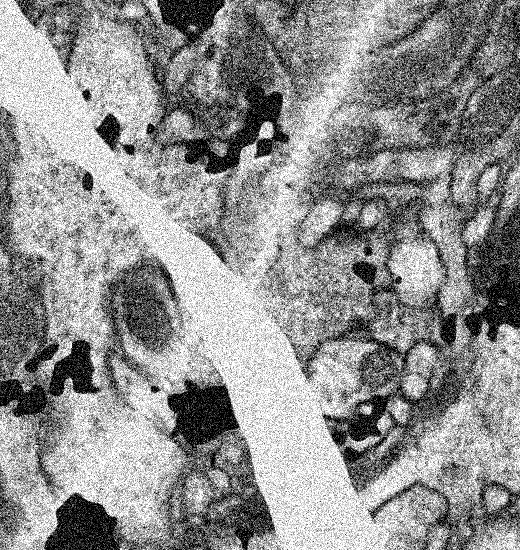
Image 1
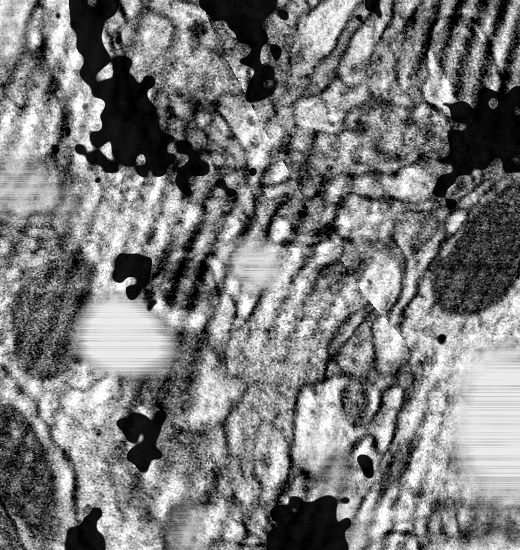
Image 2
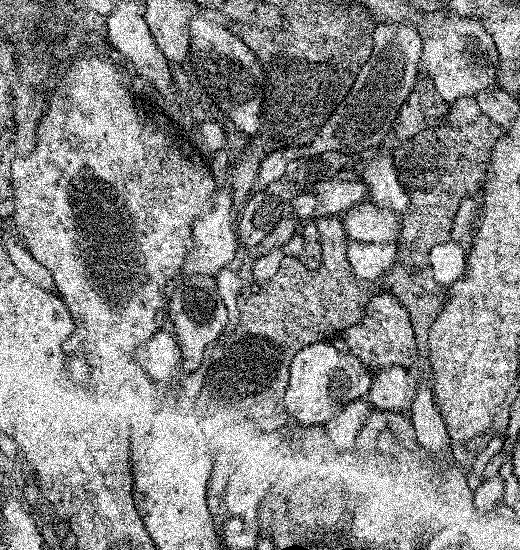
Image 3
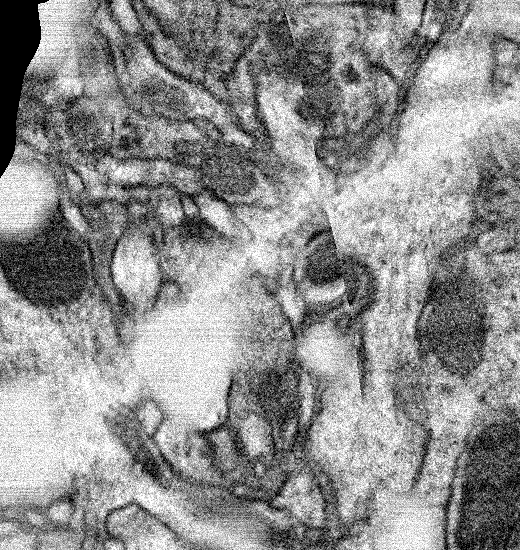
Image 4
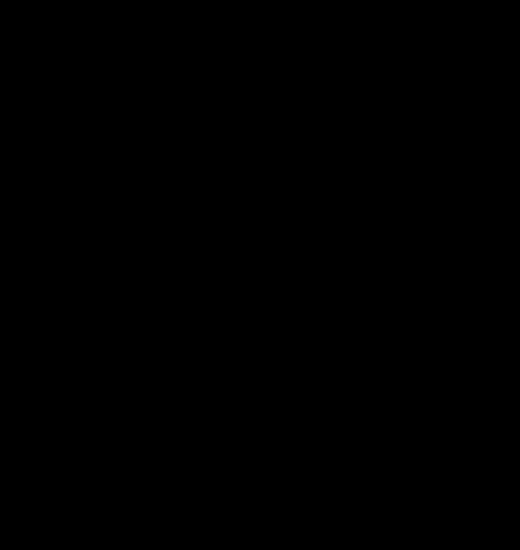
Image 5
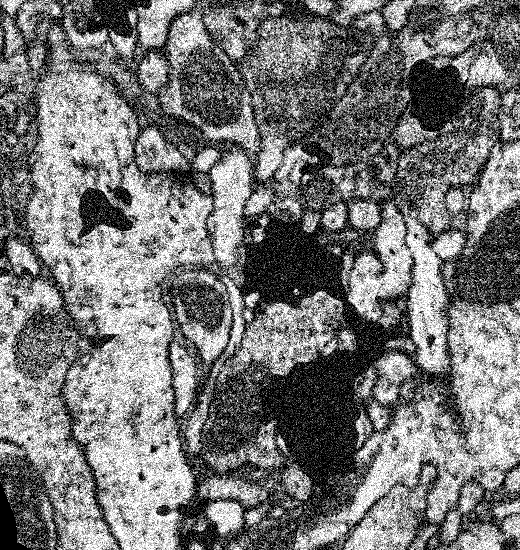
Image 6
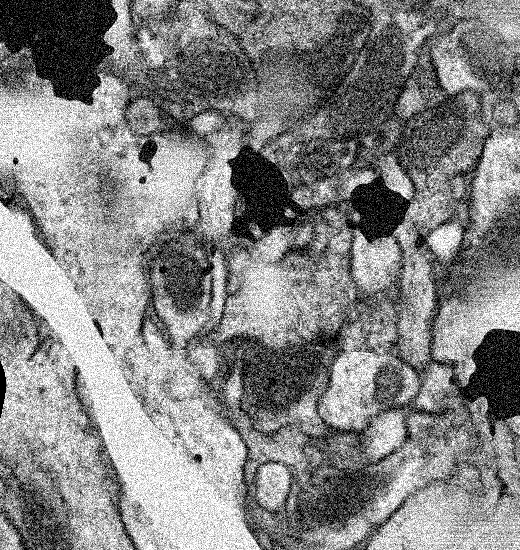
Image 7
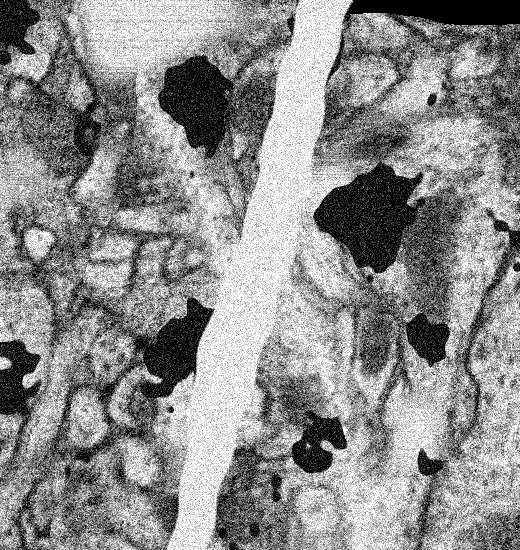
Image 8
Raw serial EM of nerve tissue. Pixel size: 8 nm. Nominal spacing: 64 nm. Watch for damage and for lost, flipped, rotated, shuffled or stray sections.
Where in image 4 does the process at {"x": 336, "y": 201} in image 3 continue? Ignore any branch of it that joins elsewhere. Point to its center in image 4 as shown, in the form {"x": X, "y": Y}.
{"x": 130, "y": 173}

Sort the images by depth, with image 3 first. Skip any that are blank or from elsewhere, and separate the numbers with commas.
3, 8, 7, 6, 1, 4, 2

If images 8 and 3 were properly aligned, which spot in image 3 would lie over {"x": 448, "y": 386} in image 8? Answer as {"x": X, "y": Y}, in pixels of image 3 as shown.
{"x": 96, "y": 342}

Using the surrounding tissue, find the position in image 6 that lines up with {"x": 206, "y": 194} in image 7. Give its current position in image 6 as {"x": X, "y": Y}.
{"x": 217, "y": 234}

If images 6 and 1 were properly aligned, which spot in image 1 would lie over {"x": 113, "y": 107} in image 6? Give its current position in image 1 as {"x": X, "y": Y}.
{"x": 145, "y": 87}

